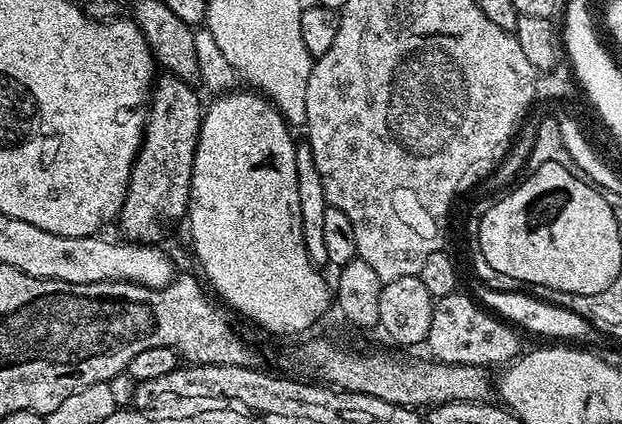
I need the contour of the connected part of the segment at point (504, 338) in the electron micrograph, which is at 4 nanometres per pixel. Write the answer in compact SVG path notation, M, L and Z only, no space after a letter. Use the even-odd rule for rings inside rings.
M455 292L437 299L432 312L432 324L428 327L425 349L430 349L429 357L435 362L447 362L448 364L468 364L469 366L484 366L487 368L505 367L519 357L518 350L519 331L507 321L495 316L490 310L483 308L469 293Z

